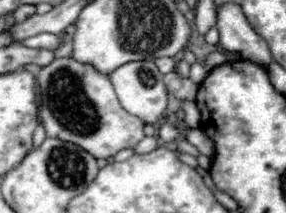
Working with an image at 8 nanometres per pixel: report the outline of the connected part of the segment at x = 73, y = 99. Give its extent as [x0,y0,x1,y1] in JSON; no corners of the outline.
[38,59,144,159]

